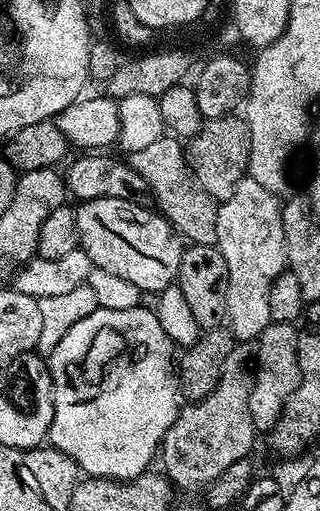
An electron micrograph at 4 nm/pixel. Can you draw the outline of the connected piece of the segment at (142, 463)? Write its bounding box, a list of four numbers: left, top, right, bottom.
[46,305,182,479]

